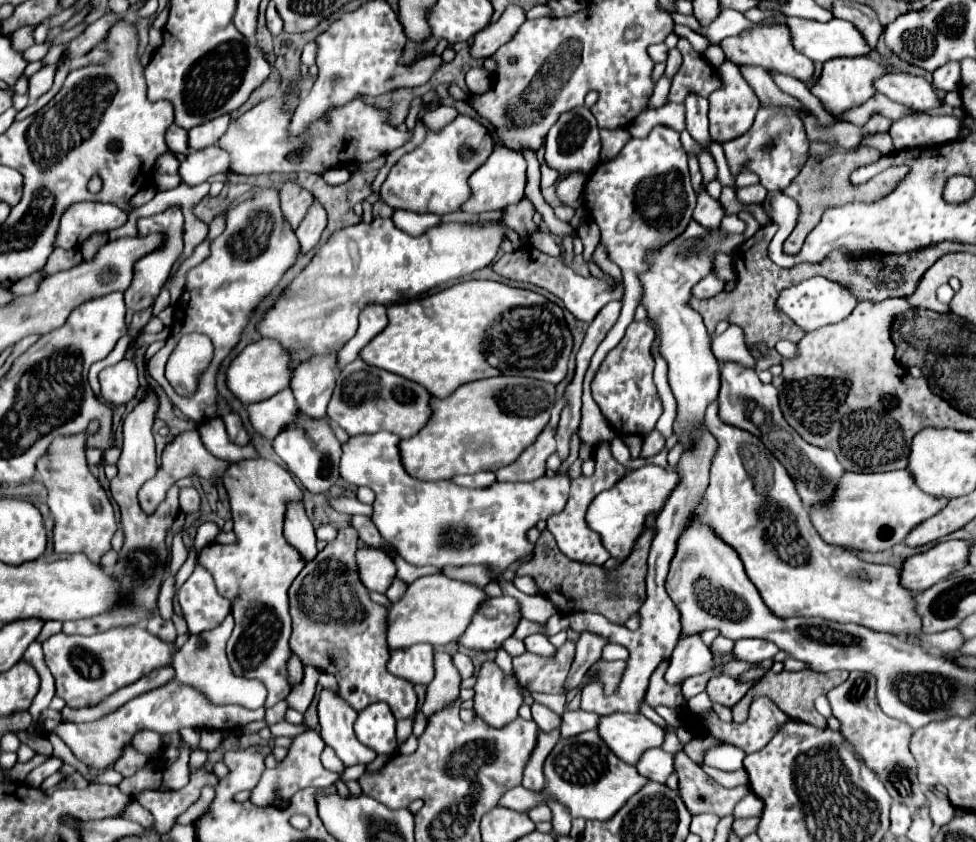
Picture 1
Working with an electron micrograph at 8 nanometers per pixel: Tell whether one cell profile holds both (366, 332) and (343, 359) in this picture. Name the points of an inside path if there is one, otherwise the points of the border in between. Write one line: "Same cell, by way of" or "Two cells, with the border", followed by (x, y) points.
Same cell, by way of (354, 346)

